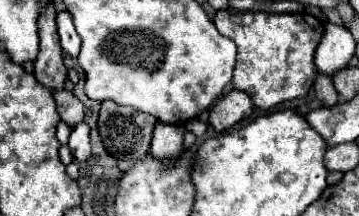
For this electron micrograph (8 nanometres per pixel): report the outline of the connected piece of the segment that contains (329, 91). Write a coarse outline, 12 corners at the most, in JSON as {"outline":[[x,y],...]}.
{"outline":[[318,72],[314,90],[324,106],[338,102],[332,78]]}

